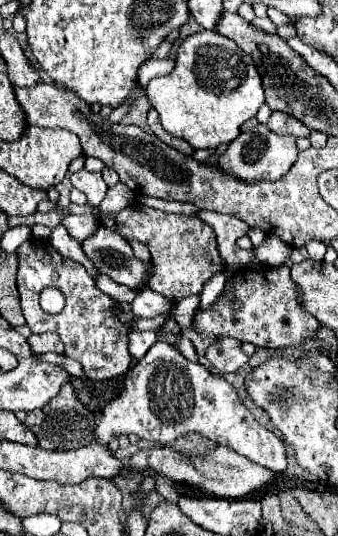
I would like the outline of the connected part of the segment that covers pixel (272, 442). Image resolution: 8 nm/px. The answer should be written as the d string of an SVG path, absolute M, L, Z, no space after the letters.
M157 341L129 369L125 375L125 389L117 399L111 399L101 413L101 421L95 427L95 441L107 445L115 437L135 433L147 441L169 443L191 431L201 433L275 473L281 473L287 467L283 441L255 421L247 407L239 403L233 385L219 375L211 375L201 363L187 361L163 341Z

